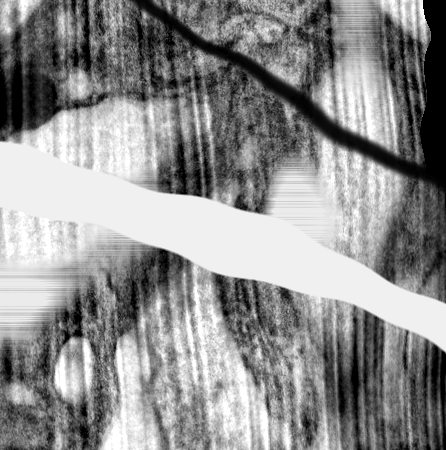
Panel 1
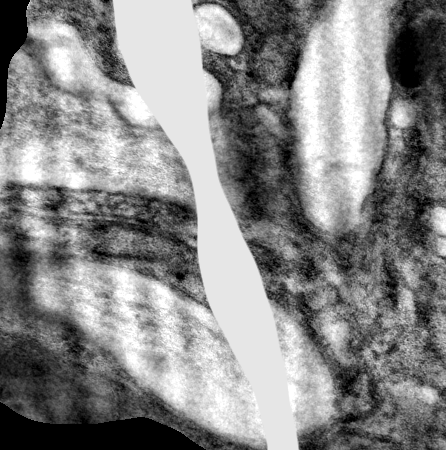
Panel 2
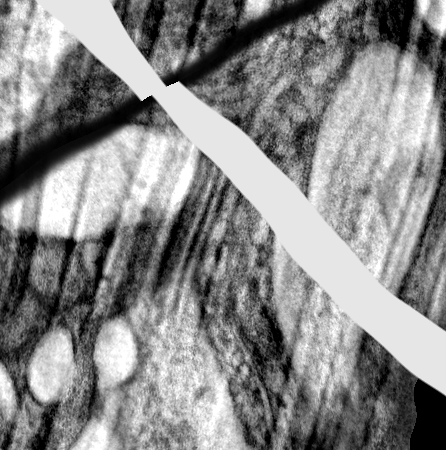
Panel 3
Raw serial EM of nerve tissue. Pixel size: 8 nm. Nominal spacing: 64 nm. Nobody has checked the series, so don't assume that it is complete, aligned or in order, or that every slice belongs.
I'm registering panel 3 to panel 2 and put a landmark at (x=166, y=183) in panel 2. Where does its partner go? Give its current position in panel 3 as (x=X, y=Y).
(x=184, y=307)

